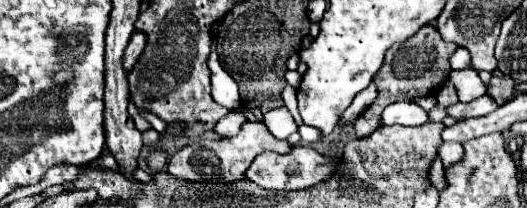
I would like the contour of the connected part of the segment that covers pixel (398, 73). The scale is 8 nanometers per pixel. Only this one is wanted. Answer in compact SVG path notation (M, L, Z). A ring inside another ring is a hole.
M425 25L423 29L419 29L419 33L409 37L409 41L403 41L401 45L393 45L385 53L383 67L373 77L373 83L377 85L377 99L355 121L355 135L357 137L371 135L379 127L381 111L391 103L411 97L435 95L443 85L443 75L449 71L449 57L455 53L455 49L457 45L443 41L441 33L437 33L433 25Z

